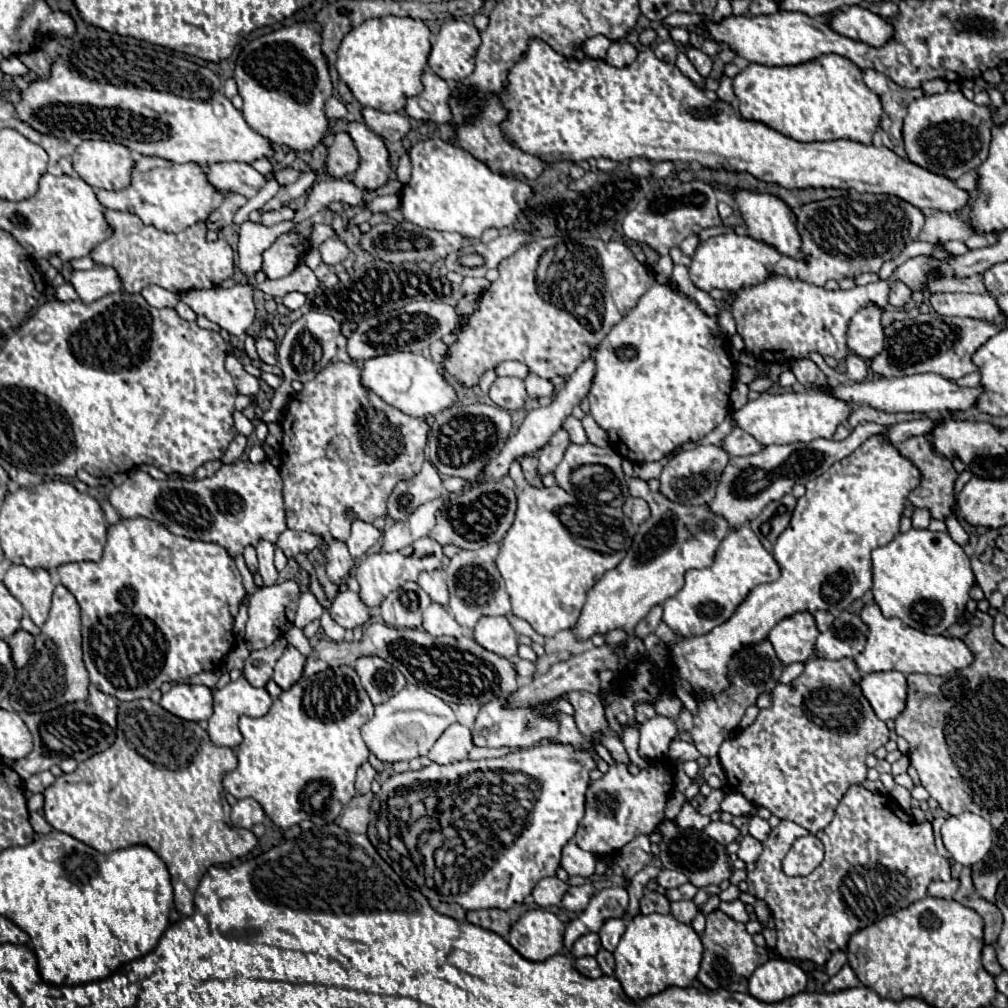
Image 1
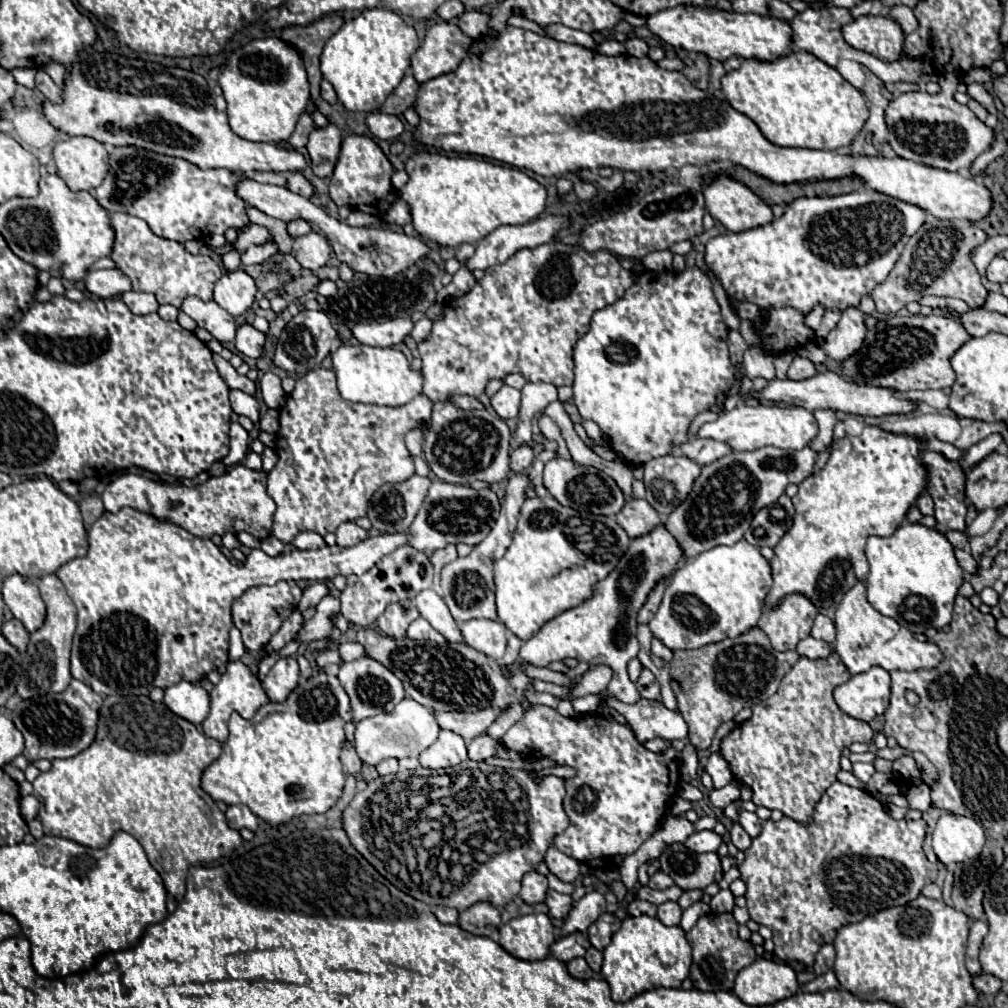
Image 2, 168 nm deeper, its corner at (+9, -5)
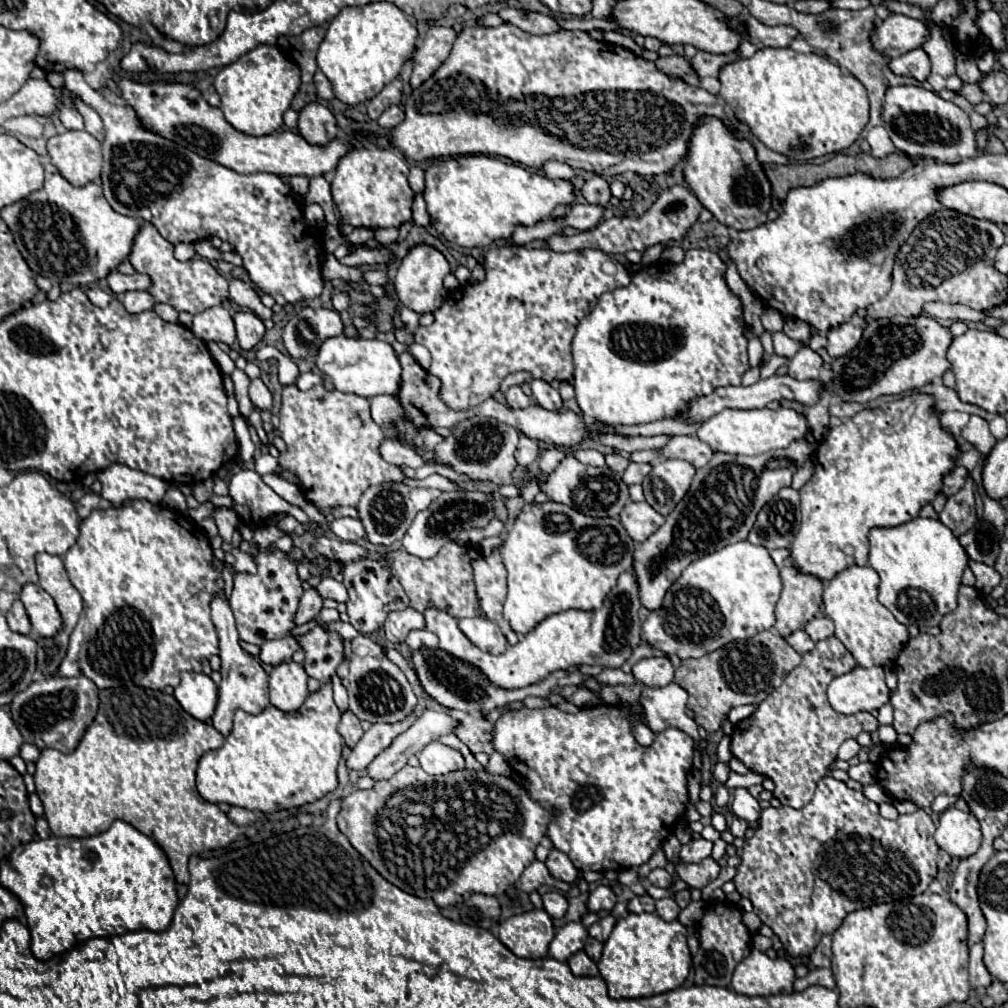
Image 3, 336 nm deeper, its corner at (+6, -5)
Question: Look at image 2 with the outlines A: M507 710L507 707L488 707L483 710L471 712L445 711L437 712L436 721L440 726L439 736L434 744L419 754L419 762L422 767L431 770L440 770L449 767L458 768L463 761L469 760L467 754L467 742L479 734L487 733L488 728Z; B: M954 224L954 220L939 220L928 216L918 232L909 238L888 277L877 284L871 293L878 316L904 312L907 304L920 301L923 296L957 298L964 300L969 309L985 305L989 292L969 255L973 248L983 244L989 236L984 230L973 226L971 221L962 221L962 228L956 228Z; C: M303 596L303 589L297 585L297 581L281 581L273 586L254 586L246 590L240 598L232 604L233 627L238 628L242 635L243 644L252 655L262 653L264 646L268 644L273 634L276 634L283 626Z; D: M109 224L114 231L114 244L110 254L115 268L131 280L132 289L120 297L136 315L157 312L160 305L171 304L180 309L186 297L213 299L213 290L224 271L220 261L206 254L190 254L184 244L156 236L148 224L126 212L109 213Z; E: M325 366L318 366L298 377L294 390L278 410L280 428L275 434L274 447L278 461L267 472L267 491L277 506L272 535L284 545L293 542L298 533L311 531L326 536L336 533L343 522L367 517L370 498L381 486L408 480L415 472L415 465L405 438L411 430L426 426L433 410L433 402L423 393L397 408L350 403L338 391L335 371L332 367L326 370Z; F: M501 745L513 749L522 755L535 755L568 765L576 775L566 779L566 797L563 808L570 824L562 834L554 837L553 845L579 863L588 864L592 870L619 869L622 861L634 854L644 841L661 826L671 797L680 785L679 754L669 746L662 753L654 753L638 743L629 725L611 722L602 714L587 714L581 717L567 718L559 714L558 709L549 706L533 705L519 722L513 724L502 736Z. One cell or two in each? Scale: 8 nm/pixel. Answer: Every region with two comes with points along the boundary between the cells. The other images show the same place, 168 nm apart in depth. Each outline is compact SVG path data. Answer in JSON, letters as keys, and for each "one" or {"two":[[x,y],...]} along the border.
{"A":{"two":[[441,729],[450,729],[466,742]]},"B":"one","C":"one","D":{"two":[[130,289],[150,292],[161,304]]},"E":"one","F":"one"}

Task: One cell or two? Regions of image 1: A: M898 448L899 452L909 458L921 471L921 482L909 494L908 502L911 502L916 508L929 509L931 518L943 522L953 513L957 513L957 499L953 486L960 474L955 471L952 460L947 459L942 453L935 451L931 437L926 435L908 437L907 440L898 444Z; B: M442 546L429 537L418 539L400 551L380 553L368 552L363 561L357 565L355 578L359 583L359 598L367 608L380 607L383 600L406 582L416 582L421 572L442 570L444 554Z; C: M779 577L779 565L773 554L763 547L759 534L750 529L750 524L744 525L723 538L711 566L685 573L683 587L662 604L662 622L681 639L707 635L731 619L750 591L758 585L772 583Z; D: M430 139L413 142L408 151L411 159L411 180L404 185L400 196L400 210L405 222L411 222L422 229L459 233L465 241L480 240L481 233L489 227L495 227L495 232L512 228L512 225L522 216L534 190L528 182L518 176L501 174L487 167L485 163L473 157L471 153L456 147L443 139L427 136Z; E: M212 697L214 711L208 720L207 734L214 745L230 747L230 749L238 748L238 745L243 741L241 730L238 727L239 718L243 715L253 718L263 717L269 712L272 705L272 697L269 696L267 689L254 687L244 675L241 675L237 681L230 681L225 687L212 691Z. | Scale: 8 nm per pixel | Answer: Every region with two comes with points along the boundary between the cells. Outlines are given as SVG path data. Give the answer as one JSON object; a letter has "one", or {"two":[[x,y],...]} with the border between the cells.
{"A":"one","B":"one","C":"one","D":"one","E":"one"}

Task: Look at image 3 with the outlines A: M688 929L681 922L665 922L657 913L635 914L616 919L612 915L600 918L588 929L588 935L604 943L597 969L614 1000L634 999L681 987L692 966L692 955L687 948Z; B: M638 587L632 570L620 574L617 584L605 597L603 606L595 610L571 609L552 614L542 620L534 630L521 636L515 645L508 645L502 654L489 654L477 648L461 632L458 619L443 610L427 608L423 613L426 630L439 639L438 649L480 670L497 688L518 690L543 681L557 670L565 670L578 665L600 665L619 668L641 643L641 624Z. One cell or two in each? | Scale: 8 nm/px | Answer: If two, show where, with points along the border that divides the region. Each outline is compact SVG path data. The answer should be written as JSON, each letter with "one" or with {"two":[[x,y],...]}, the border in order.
{"A":{"two":[[617,919],[610,931],[604,943]]},"B":"one"}

